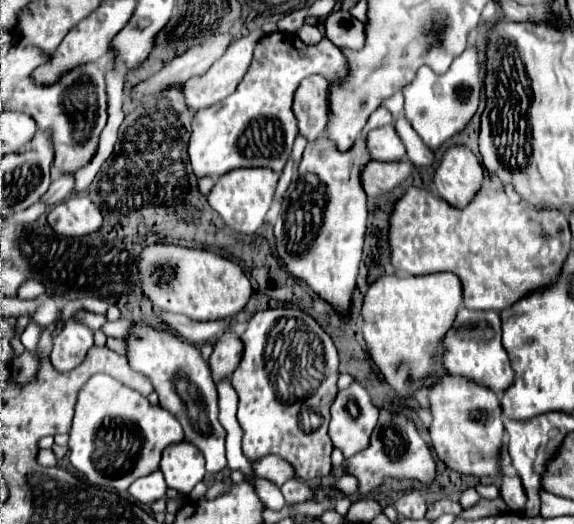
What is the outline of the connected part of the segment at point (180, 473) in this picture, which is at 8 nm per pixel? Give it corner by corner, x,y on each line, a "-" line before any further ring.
181,440
179,444
169,444
163,450
161,472
169,488
179,490
181,494
189,494
193,486
205,476
203,454
187,440

